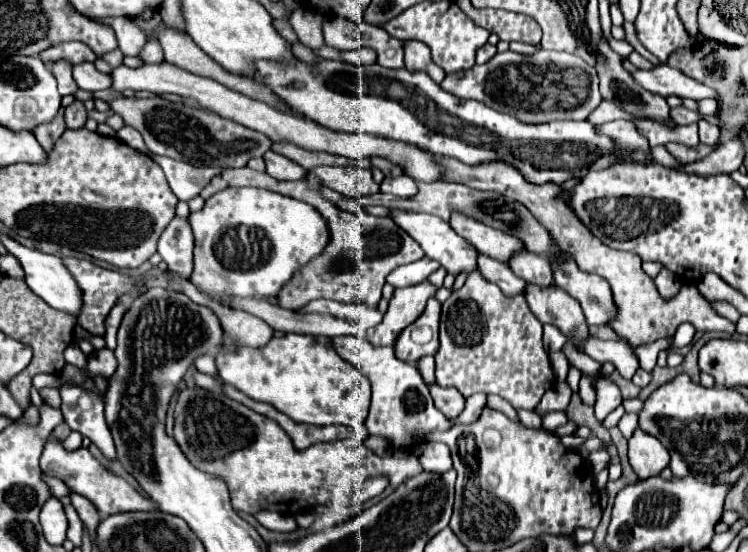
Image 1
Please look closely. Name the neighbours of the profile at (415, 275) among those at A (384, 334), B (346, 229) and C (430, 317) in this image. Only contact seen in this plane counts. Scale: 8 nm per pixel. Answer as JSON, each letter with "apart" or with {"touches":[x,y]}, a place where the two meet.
{"A":{"touches":[411,285]},"B":{"touches":[403,265]},"C":"apart"}

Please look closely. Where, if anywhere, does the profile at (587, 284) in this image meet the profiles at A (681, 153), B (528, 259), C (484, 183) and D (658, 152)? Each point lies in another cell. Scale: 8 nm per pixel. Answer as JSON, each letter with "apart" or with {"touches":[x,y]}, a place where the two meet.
{"A":"apart","B":{"touches":[551,271]},"C":{"touches":[597,276]},"D":"apart"}

